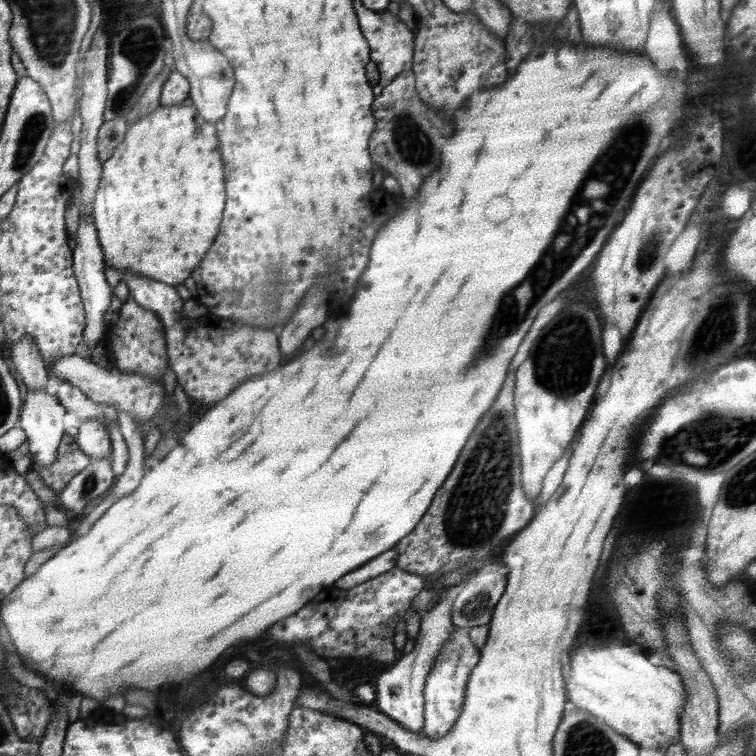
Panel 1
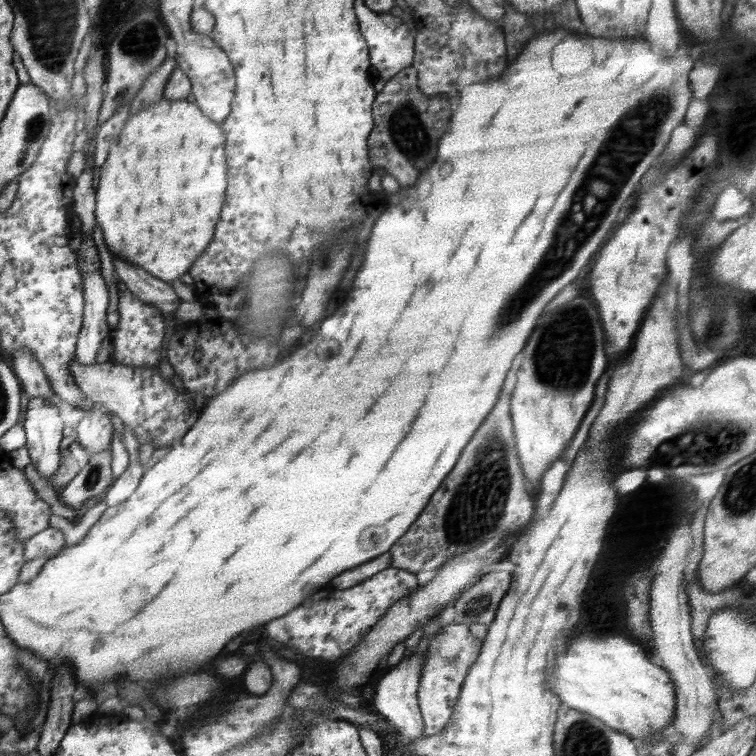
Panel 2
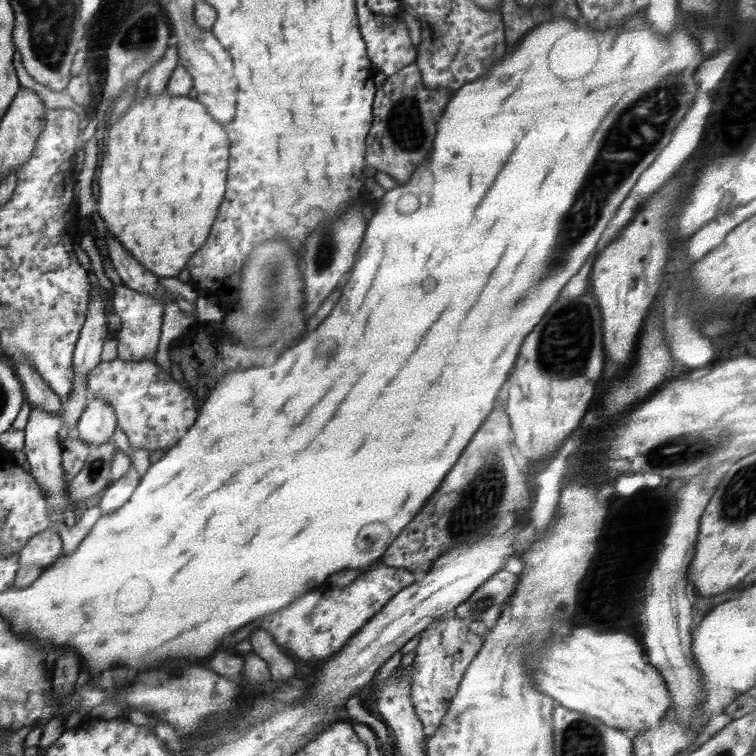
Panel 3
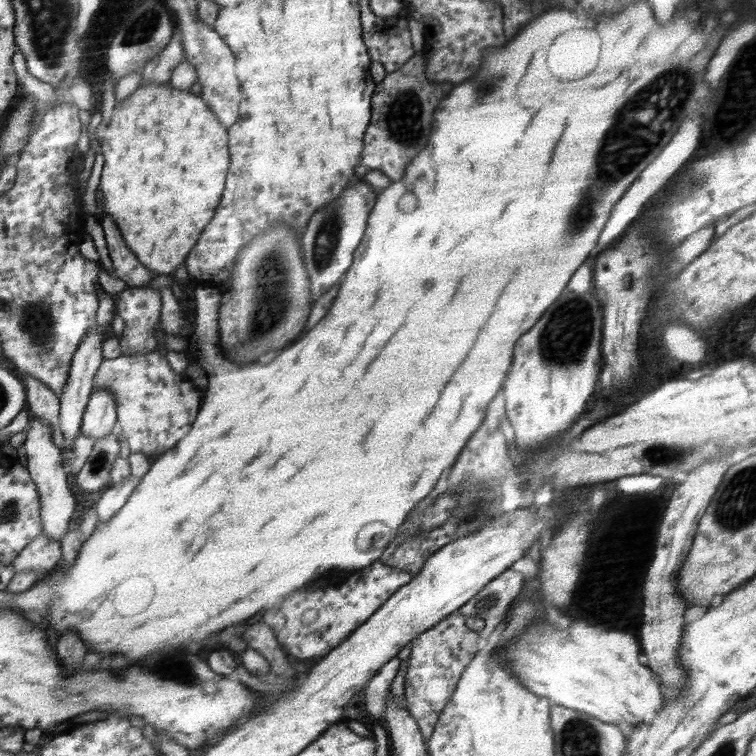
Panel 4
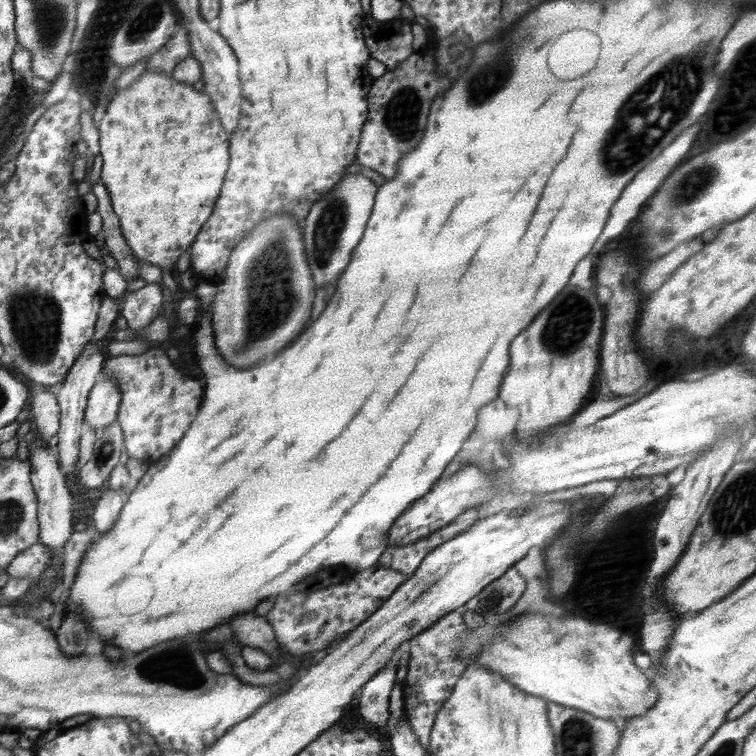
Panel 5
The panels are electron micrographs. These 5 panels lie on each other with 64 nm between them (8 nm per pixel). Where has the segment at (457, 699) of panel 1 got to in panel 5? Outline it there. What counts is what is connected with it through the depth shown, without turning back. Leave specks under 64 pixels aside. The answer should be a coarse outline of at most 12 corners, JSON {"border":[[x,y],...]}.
{"border":[[453,610],[410,641],[404,716],[428,754],[438,709],[467,667]]}

